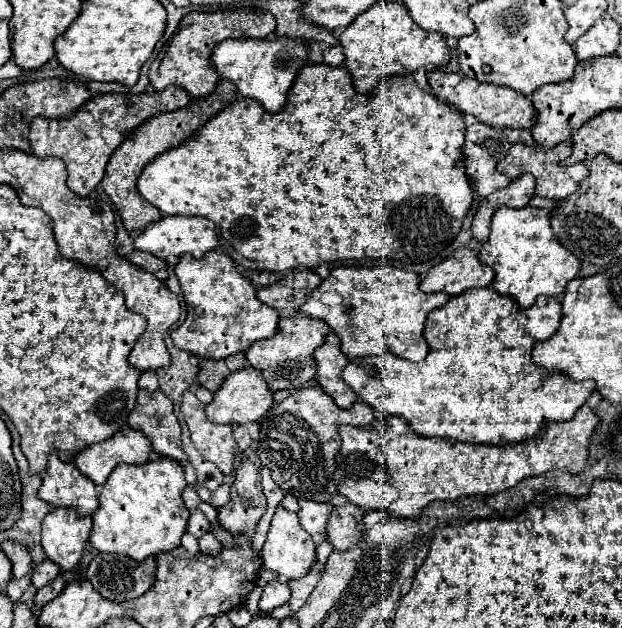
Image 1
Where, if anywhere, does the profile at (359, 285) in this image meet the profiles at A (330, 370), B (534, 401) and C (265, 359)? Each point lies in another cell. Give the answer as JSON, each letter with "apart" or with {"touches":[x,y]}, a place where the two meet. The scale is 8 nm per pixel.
{"A":{"touches":[340,345]},"B":{"touches":[423,337]},"C":{"touches":[311,316]}}

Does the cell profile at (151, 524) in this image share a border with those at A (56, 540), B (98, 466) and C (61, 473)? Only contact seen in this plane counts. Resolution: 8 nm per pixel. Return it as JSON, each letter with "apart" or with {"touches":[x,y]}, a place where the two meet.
{"A":{"touches":[91,527]},"B":{"touches":[120,463]},"C":{"touches":[97,499]}}

